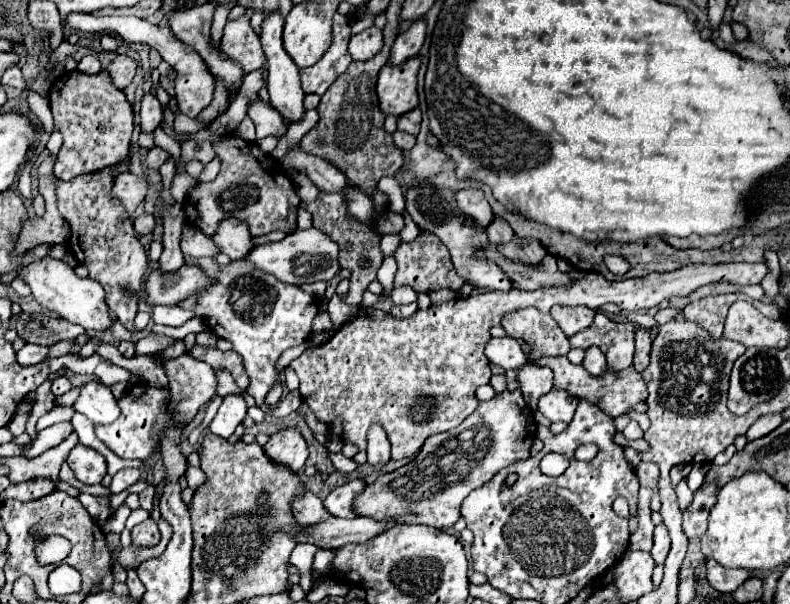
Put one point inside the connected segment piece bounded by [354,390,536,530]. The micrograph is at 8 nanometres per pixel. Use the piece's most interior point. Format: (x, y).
(451, 464)

